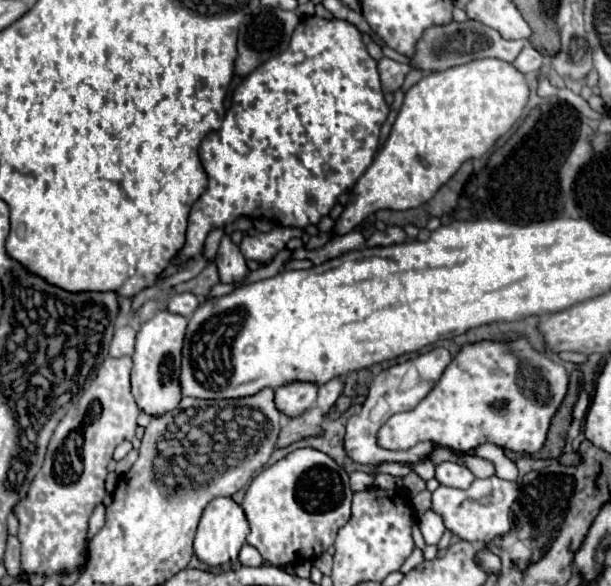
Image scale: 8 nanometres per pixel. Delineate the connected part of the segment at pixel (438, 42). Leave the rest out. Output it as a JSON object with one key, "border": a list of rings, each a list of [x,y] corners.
{"border":[[[467,19],[463,23],[451,21],[447,25],[441,27],[429,27],[429,31],[425,31],[425,35],[417,41],[417,53],[409,59],[409,65],[413,69],[419,71],[437,71],[437,69],[449,69],[455,65],[463,65],[475,59],[483,59],[483,57],[497,57],[503,61],[513,61],[519,51],[527,45],[525,39],[513,41],[513,39],[501,39],[501,35],[497,35],[497,31],[493,31],[491,27],[485,27],[483,23],[477,23],[473,19]]]}

